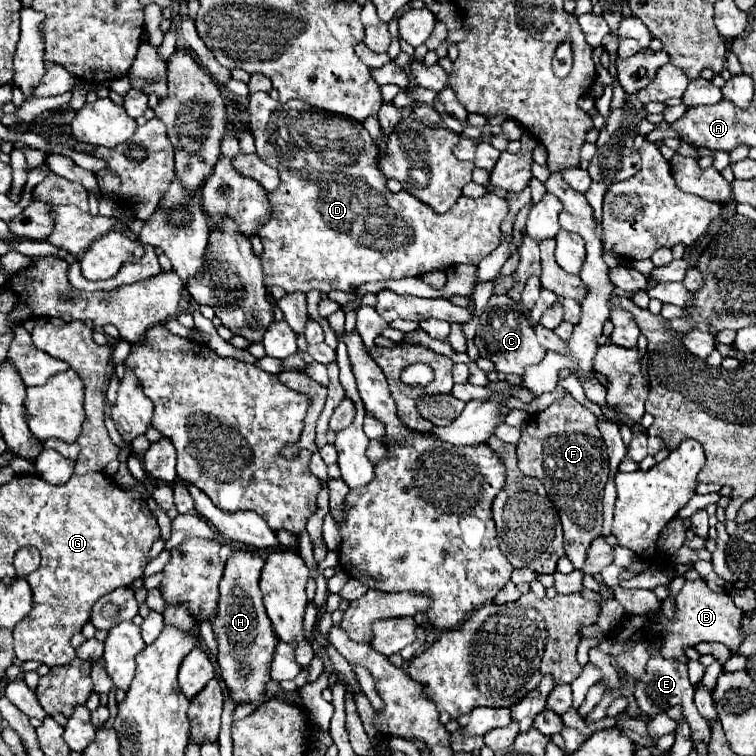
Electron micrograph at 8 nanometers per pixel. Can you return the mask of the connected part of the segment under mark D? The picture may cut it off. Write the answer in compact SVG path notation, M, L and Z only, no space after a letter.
M250 94L250 104L248 104L248 128L256 140L256 152L258 156L276 168L280 172L280 186L268 194L270 198L270 220L268 224L262 226L258 232L264 244L264 254L262 254L262 270L264 270L264 282L266 286L280 286L286 292L310 292L312 288L320 292L330 292L330 290L356 290L360 284L366 282L376 282L376 280L392 280L392 278L404 278L404 276L422 276L432 270L448 270L454 264L478 264L484 256L488 256L498 244L500 244L500 224L508 214L508 204L506 200L498 198L496 194L488 192L482 198L468 198L460 196L458 202L448 210L446 214L436 214L432 212L426 204L418 202L408 194L406 190L392 194L386 188L386 176L380 172L376 158L378 158L378 148L376 142L370 138L366 128L360 122L354 122L352 118L340 116L340 114L326 114L324 110L314 110L314 106L306 106L306 102L276 102L270 98L270 94Z

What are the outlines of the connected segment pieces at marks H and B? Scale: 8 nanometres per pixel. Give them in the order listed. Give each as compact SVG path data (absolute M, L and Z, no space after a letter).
M234 552L220 580L220 598L216 616L212 618L212 630L218 642L218 664L224 684L230 694L238 698L238 704L262 704L266 696L266 684L270 680L270 664L278 646L278 636L266 618L262 606L262 592L258 588L260 570L264 560L252 552Z
M694 580L694 582L686 582L684 588L674 596L674 618L666 618L664 612L658 610L650 610L646 616L646 622L642 626L640 640L632 642L628 650L624 650L624 644L630 642L622 640L622 642L614 642L610 654L616 658L616 662L620 664L620 668L626 672L626 676L630 680L642 678L642 674L646 674L646 664L652 656L652 648L654 642L660 638L660 648L658 654L662 658L672 658L676 662L688 664L688 656L684 652L684 648L694 648L700 642L722 642L724 646L728 646L732 652L736 652L740 648L740 644L744 642L744 630L742 630L742 618L744 612L734 604L730 594L716 594L712 592L706 582Z

